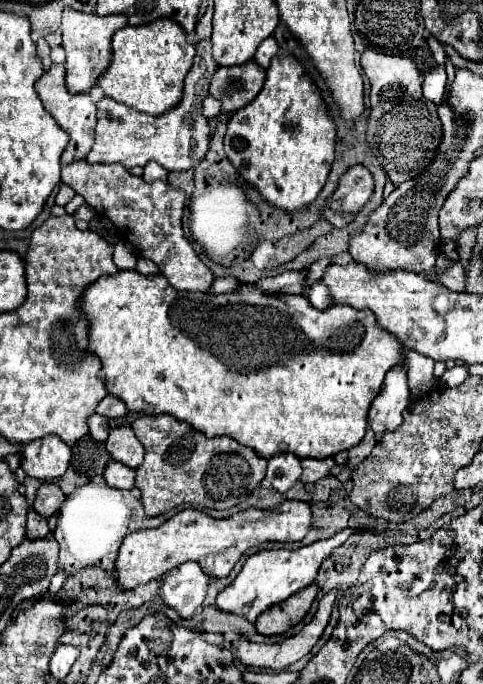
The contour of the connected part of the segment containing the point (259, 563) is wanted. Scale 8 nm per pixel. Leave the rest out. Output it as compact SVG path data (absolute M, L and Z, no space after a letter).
M345 528L339 534L327 538L327 540L319 540L313 542L309 546L301 546L295 550L261 550L253 556L247 558L247 562L243 564L241 572L237 574L237 578L221 592L217 594L215 606L223 612L233 612L233 614L241 614L245 616L249 622L255 622L257 616L261 612L265 612L267 608L287 600L291 594L299 592L301 588L309 586L315 582L315 576L319 572L321 562L337 548L341 546L351 534L355 534L355 530Z

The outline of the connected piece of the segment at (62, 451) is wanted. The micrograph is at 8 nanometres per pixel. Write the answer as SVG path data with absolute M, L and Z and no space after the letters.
M45 436L25 446L21 456L21 468L37 480L61 478L69 468L71 448L57 436Z

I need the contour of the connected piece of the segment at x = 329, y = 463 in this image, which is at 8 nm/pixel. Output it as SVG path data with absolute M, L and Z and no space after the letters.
M309 458L309 460L301 460L301 466L303 466L303 474L301 474L301 482L317 482L321 478L327 476L327 472L335 466L333 460L325 458L325 460L315 460L315 458Z

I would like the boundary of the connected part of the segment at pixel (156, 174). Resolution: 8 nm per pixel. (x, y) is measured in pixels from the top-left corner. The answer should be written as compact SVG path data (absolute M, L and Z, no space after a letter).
M149 162L149 164L145 166L143 178L145 178L147 182L153 182L153 180L167 180L167 170L161 168L157 162Z

